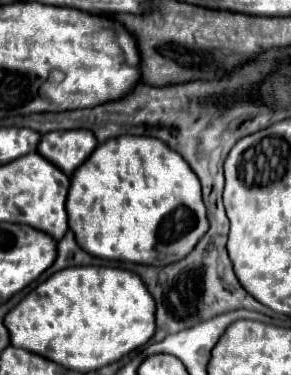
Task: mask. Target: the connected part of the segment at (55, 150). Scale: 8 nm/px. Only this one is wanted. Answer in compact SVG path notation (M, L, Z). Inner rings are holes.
M78 128L44 134L38 144L38 152L46 160L52 160L52 164L56 164L62 172L72 176L72 172L94 152L96 146L96 136L90 130Z

